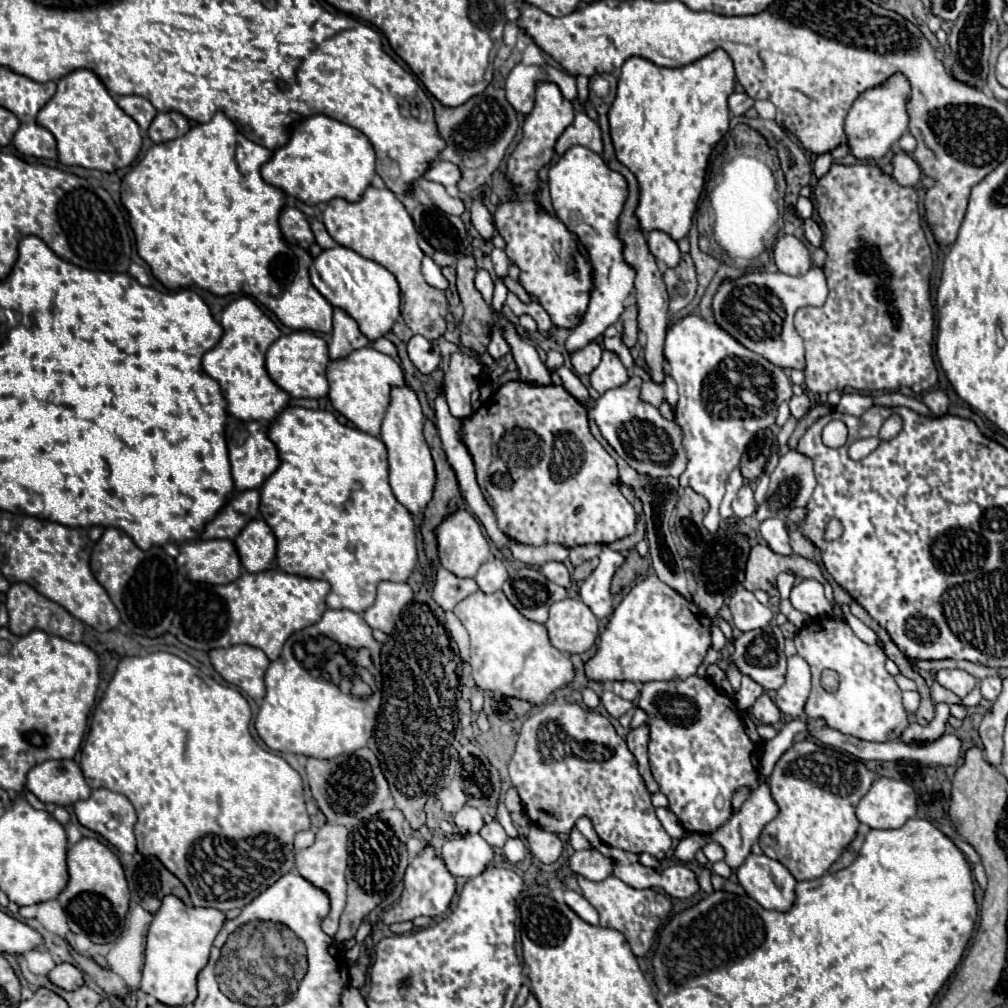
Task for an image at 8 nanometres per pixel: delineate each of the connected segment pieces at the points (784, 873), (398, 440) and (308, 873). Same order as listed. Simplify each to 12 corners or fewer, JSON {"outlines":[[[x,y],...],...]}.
{"outlines":[[[749,855],[737,879],[773,911],[795,901],[797,881],[779,861]],[[409,385],[391,389],[379,439],[401,505],[423,515],[435,469]],[[325,823],[295,853],[297,871],[329,893],[321,929],[335,939],[345,907],[347,837]]]}

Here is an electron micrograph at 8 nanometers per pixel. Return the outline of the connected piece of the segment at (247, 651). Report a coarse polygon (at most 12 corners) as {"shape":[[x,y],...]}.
{"shape":[[251,645],[209,651],[215,671],[263,701],[269,659]]}

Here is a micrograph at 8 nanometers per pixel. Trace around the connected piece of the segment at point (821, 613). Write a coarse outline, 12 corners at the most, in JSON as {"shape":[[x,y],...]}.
{"shape":[[803,579],[789,599],[813,619],[833,615],[819,581]]}

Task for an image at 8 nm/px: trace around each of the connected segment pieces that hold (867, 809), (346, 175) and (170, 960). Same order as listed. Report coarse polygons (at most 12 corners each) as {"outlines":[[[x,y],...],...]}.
{"outlines":[[[873,781],[857,805],[871,829],[897,829],[917,811],[911,785]],[[291,125],[261,177],[307,205],[359,201],[375,177],[361,131]],[[175,895],[153,915],[141,991],[197,999],[197,975],[225,925]]]}

